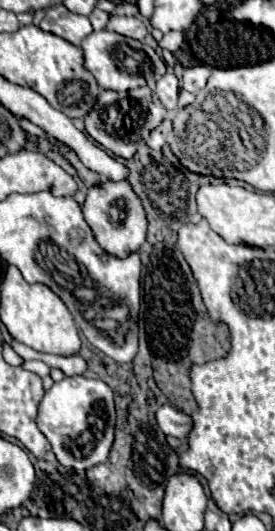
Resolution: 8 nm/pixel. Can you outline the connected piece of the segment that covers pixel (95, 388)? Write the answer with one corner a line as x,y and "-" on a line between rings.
74,376
56,382
42,398
38,408
38,428
52,444
52,452
66,468
86,470
100,462
106,462
110,446
114,442
114,396
102,380

